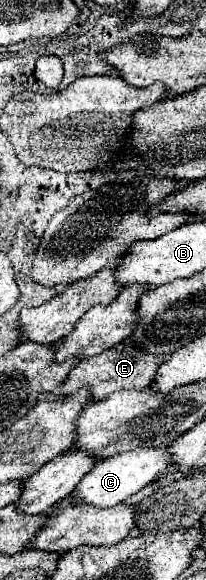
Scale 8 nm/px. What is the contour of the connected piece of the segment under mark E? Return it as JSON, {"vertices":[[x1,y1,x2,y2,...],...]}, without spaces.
{"vertices":[[118,343,116,347,104,351,96,357,78,361,74,365,74,369,68,373,68,377,60,383,56,393,70,395,72,391,76,391,80,387,88,387,90,401,100,401,118,389,148,389,148,381,152,381,152,373,156,373,156,365,160,365,160,361,162,361,162,357,158,357,158,355,148,355,140,349,136,349,134,345]]}

